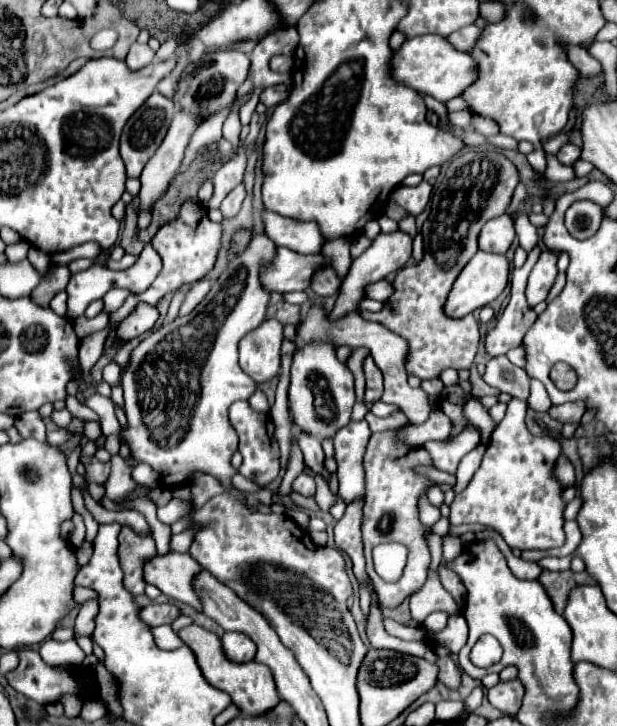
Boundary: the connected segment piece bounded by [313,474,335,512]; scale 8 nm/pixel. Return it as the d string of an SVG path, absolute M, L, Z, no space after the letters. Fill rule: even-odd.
M313 474L313 480L317 482L317 490L315 490L315 496L313 498L319 504L319 508L323 512L327 512L331 508L331 504L335 502L335 496L329 492L327 482L325 482L325 478L321 478L321 474Z

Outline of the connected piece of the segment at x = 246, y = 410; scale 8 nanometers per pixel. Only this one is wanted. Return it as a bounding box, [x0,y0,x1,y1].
[229,402,279,486]

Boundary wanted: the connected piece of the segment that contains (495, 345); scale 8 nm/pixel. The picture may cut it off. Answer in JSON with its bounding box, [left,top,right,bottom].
[485,246,541,356]

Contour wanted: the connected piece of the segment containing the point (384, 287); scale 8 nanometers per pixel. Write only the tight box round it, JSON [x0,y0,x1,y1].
[365,280,393,302]

